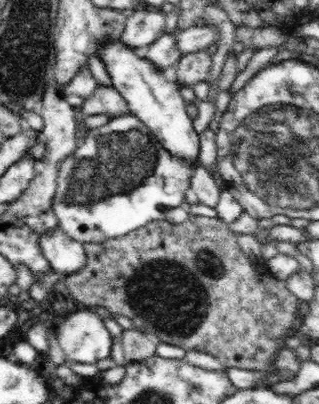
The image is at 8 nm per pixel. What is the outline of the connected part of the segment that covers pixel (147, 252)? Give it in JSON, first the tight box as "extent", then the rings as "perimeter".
{"extent":[64,216,302,371],"perimeter":[[[190,216],[179,224],[158,220],[129,231],[124,239],[85,243],[83,248],[85,264],[64,278],[64,297],[71,297],[85,307],[100,305],[114,315],[128,317],[139,331],[152,335],[157,342],[176,345],[186,352],[206,353],[226,368],[262,371],[285,348],[285,340],[295,335],[297,311],[302,301],[286,288],[286,280],[272,277],[265,262],[252,263],[224,220],[206,216]]]}

